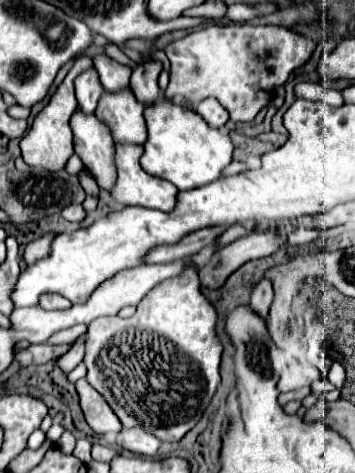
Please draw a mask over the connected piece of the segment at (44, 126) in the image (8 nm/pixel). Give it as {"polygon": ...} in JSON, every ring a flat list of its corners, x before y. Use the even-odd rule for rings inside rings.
{"polygon":[[80,56,72,70,68,72,68,76,64,78,64,82,58,86,58,90,54,92,54,96,50,98,50,102,38,112,38,116,34,118,28,134,20,140,20,148,22,148,22,158,26,164,30,166,40,166,40,168,46,168,50,172,54,170,60,170,66,166,68,158,74,154,74,148,72,148,72,130,70,130,70,116,76,112,78,104,76,104,76,96,74,96,74,80,76,76,80,76,82,72,90,70,90,66,94,66,92,58,88,56]]}

